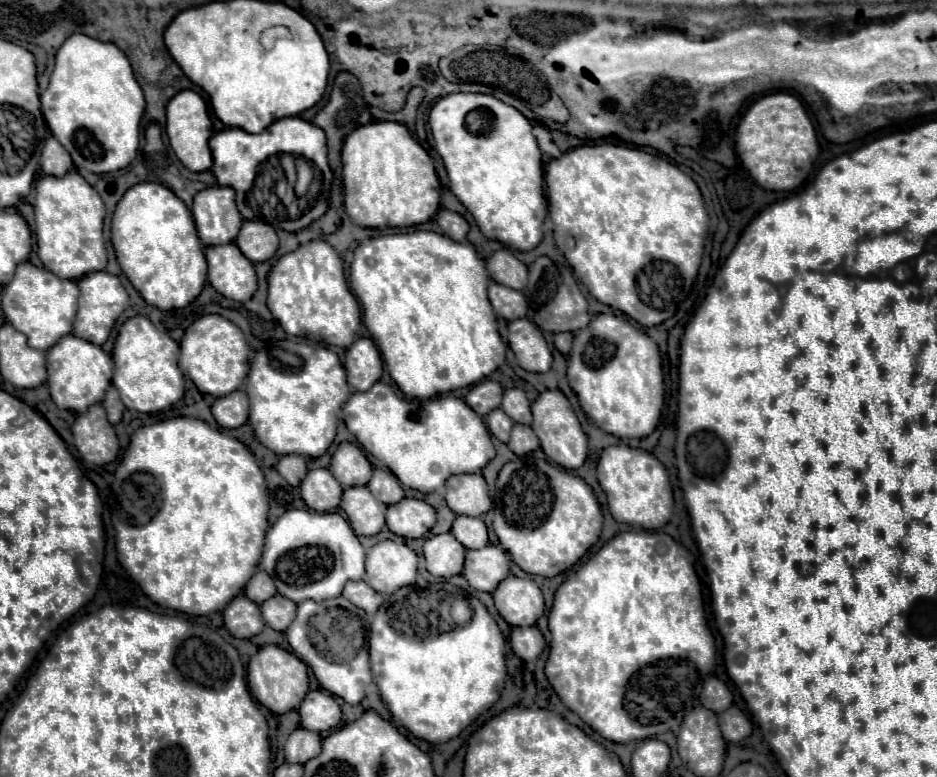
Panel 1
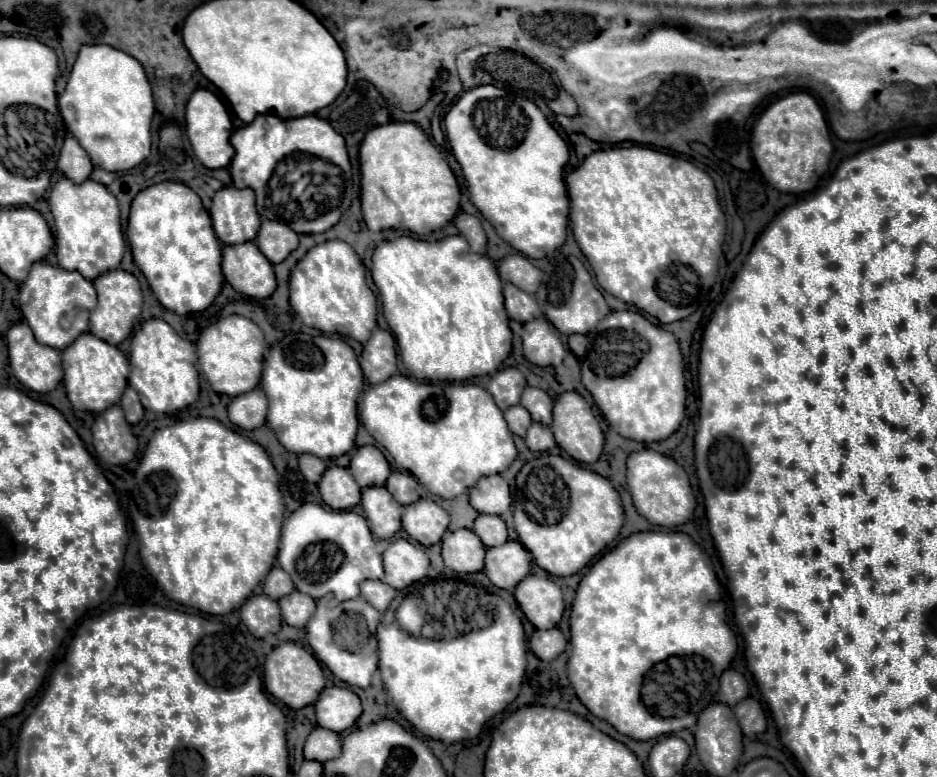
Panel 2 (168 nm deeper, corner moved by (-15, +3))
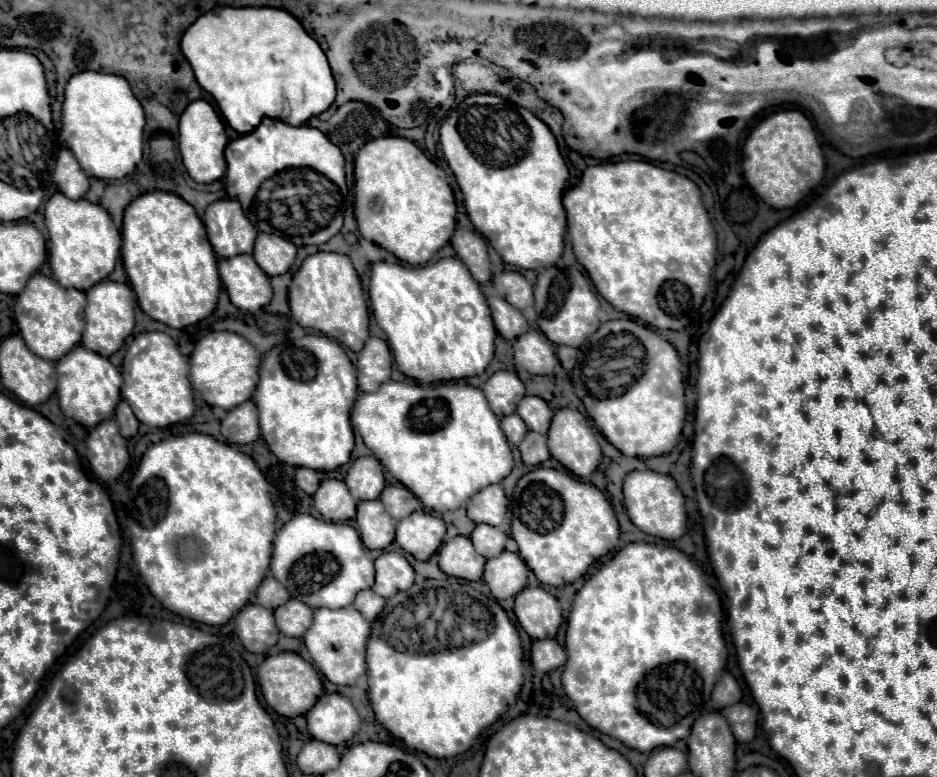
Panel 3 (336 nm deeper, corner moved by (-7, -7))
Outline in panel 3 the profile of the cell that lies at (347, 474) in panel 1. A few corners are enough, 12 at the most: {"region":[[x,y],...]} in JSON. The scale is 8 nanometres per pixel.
{"region":[[358,457],[344,481],[356,501],[378,499],[382,463]]}

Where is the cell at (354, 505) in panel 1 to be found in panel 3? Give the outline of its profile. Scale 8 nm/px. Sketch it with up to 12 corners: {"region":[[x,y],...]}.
{"region":[[360,501],[356,523],[368,549],[394,541],[394,521],[380,501]]}

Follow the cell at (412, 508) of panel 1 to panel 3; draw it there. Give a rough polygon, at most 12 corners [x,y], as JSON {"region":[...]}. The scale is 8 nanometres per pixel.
{"region":[[416,511],[396,525],[396,543],[418,561],[440,549],[444,521]]}

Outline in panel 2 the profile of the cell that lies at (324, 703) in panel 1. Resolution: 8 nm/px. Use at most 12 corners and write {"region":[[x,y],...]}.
{"region":[[336,685],[320,693],[318,725],[336,733],[362,713],[358,695]]}

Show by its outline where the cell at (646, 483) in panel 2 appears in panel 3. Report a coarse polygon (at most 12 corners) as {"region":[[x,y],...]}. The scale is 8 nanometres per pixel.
{"region":[[636,469],[624,505],[644,533],[686,533],[686,499],[670,475]]}

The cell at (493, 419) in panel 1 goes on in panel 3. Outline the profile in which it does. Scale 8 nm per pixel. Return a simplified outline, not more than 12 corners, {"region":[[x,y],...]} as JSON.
{"region":[[516,413],[502,417],[506,439],[518,445],[528,427]]}

